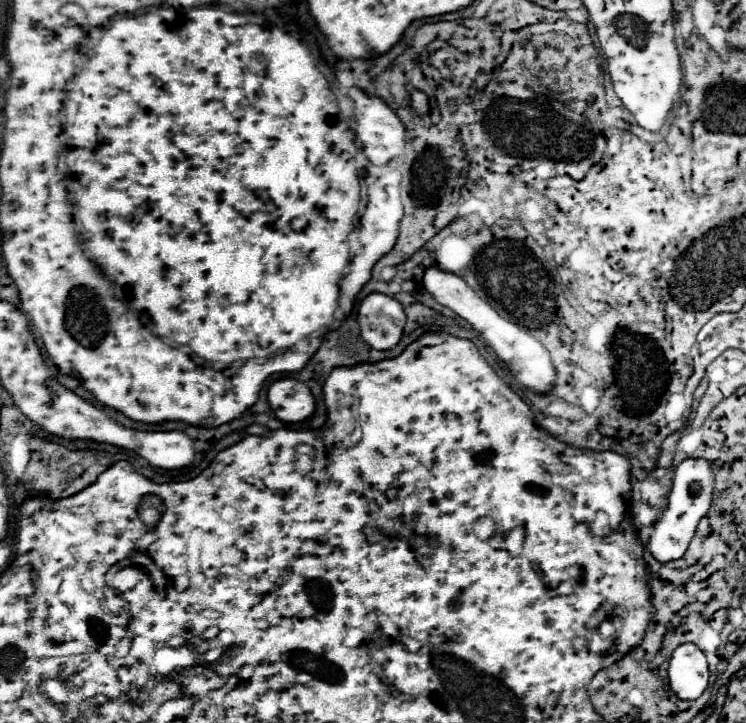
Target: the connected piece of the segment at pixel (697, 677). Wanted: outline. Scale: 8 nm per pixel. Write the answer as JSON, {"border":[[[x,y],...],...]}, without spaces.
{"border":[[[684,643],[674,649],[668,665],[668,685],[684,701],[698,699],[708,687],[708,663],[694,643]]]}

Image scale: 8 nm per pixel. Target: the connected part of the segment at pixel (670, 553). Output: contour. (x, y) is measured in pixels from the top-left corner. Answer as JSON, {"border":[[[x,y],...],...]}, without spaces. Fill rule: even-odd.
{"border":[[[684,459],[676,467],[672,477],[672,489],[668,495],[668,505],[662,511],[658,523],[654,525],[654,531],[648,543],[648,549],[658,561],[666,563],[666,561],[680,559],[684,555],[686,547],[690,545],[690,539],[694,537],[698,521],[710,509],[712,493],[714,493],[714,473],[712,473],[712,465],[706,459]]]}

